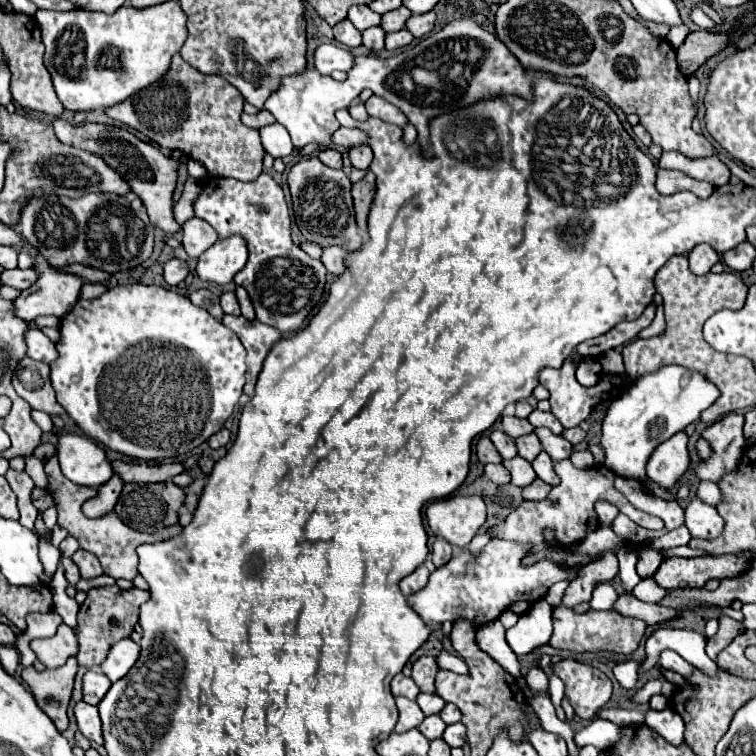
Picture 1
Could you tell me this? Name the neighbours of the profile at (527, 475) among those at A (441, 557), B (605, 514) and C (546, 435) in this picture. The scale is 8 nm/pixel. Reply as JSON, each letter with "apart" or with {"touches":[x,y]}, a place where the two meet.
{"A":"apart","B":"apart","C":"apart"}

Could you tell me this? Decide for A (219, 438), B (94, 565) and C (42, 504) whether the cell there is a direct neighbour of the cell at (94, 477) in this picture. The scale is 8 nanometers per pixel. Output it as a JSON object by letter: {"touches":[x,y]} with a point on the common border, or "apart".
{"A":"apart","B":"apart","C":"apart"}

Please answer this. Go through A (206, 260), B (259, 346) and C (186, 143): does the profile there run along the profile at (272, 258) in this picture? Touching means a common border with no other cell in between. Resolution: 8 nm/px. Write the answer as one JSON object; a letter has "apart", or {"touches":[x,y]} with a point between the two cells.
{"A":{"touches":[247,248]},"B":{"touches":[269,325]},"C":{"touches":[235,178]}}

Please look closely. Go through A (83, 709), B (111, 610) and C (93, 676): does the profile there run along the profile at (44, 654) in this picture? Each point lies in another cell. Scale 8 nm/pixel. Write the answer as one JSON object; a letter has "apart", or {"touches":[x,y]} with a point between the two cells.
{"A":"apart","B":{"touches":[77,642]},"C":"apart"}

